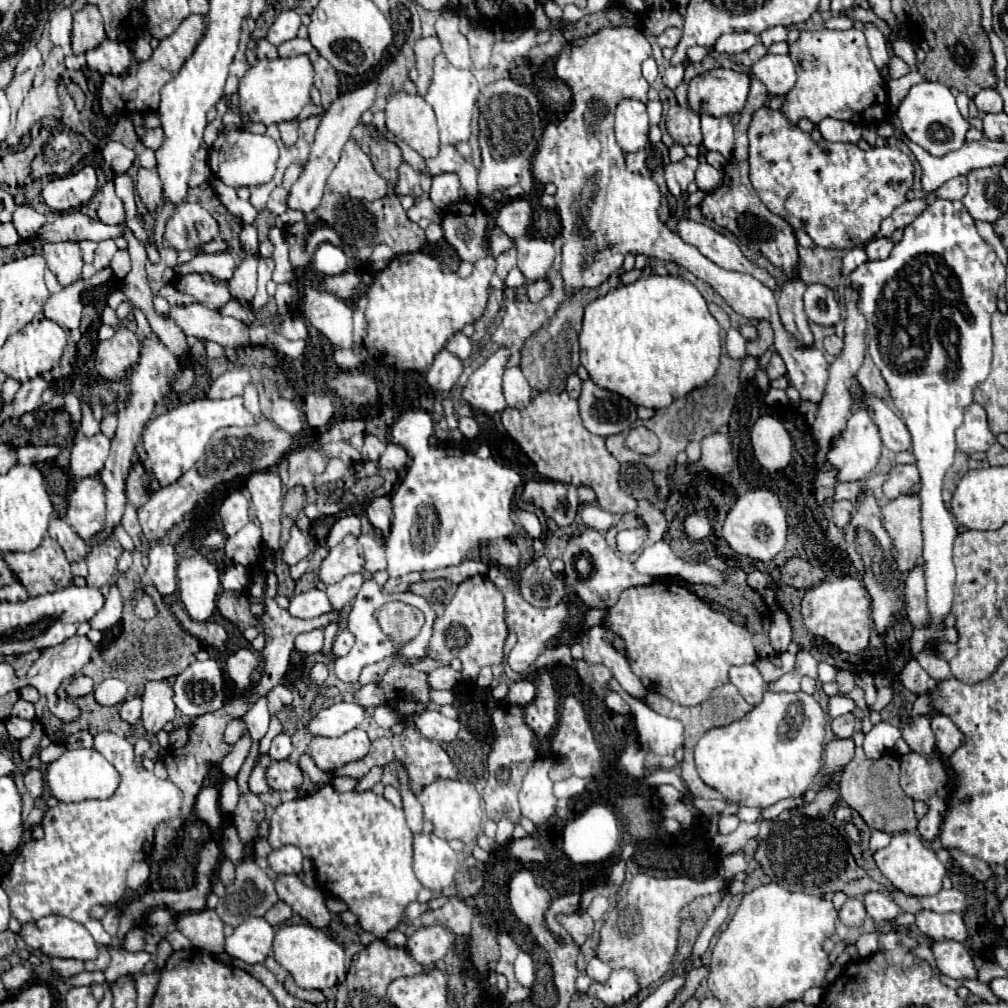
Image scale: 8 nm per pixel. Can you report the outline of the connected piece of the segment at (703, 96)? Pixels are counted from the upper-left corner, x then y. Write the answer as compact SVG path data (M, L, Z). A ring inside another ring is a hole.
M711 69L689 81L689 107L711 117L733 117L743 111L751 79L733 69Z

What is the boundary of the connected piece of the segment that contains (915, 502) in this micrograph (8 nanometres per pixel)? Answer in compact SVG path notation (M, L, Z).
M901 495L881 507L883 527L893 539L893 555L903 573L921 559L921 501L917 495Z

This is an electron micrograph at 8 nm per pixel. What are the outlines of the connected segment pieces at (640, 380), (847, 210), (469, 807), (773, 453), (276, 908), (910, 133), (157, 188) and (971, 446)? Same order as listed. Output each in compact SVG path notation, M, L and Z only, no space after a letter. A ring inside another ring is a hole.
M685 270L685 277L681 277L681 275L679 275L678 277L671 277L671 274L647 275L645 279L637 279L637 281L635 281L635 283L631 283L631 285L619 285L617 289L613 289L613 291L609 291L609 293L605 295L605 297L599 297L599 299L595 299L593 303L589 303L589 305L585 307L585 319L583 319L583 329L581 329L581 335L579 335L579 343L581 343L581 365L583 365L583 367L585 367L587 371L589 371L589 375L591 375L591 379L593 379L593 381L595 381L595 383L597 383L599 387L605 387L605 389L609 389L609 391L613 391L613 393L619 393L619 395L623 395L623 397L627 397L627 399L629 399L631 403L635 403L635 405L643 405L643 407L651 407L651 409L661 409L661 407L669 407L669 405L671 405L671 403L673 403L673 401L675 401L677 397L685 397L685 395L687 395L689 391L693 391L693 389L697 389L697 387L703 387L703 385L705 385L705 383L707 383L707 381L709 381L709 379L711 379L711 377L715 375L715 371L717 371L717 367L719 367L719 355L721 355L722 353L721 341L722 341L722 351L724 348L724 341L725 341L725 337L721 336L721 326L719 323L717 323L718 321L715 321L715 317L713 317L709 309L707 309L707 304L709 305L710 303L713 303L718 305L728 315L730 326L731 326L731 315L729 315L729 313L727 313L727 311L725 311L725 309L723 309L723 307L721 307L721 305L717 303L717 301L724 301L724 300L722 297L720 297L718 293L714 291L714 289L713 289L713 293L715 293L715 295L711 295L711 299L707 299L707 297L703 295L703 287L701 287L701 285L697 285L697 283L701 283L703 287L707 287L708 285L707 283L695 277L691 272L687 273L686 270Z
M761 107L753 115L749 127L749 167L751 183L767 209L783 217L795 231L805 231L819 247L831 249L855 249L857 245L865 245L879 231L881 221L907 201L905 195L913 187L915 171L911 159L899 149L885 145L863 151L853 143L813 141L799 125L789 123L781 109L769 107Z
M437 779L431 785L425 785L417 795L417 799L423 805L423 817L433 823L433 833L437 837L445 841L459 839L463 843L473 843L481 833L481 819L483 819L481 797L471 783Z
M763 415L751 429L755 459L769 472L785 469L792 460L793 441L783 423L773 415Z
M279 901L279 903L275 904L269 911L265 914L266 920L271 923L271 925L275 926L278 924L282 924L290 919L292 916L292 909L283 901Z
M921 81L913 85L899 103L897 117L901 121L903 133L931 155L947 155L949 151L959 149L965 143L965 133L969 129L969 123L961 117L949 87L933 81Z
M139 169L137 173L137 193L141 203L147 207L149 213L155 213L159 205L163 205L163 189L161 189L161 179L157 171L149 169Z
M979 403L965 409L965 421L957 429L957 447L971 455L975 451L987 451L995 443L995 435L989 431L987 413Z

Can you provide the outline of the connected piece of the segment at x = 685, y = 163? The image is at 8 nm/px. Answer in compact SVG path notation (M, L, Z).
M685 157L679 163L669 163L665 167L665 179L667 179L667 187L675 197L681 197L689 183L695 181L695 169L697 169L697 159L693 157Z

